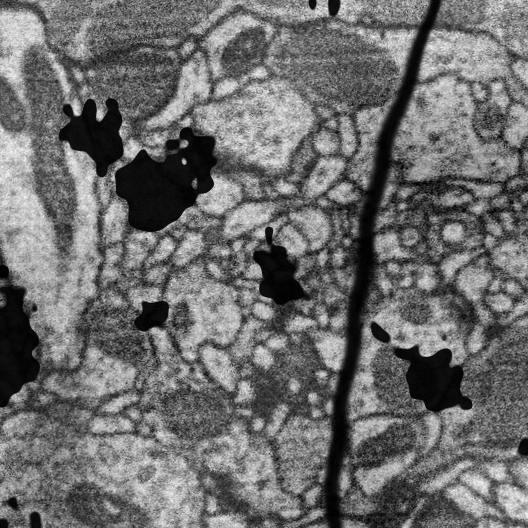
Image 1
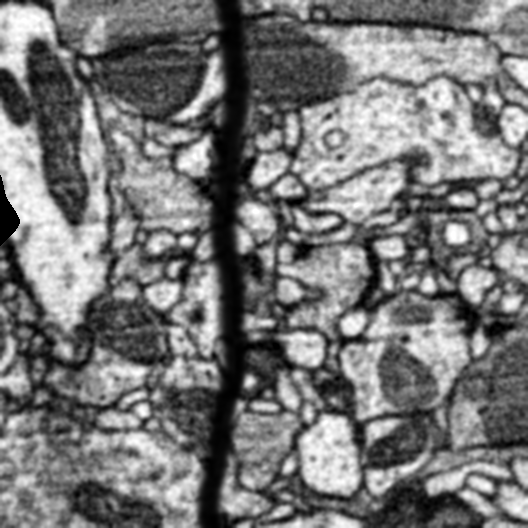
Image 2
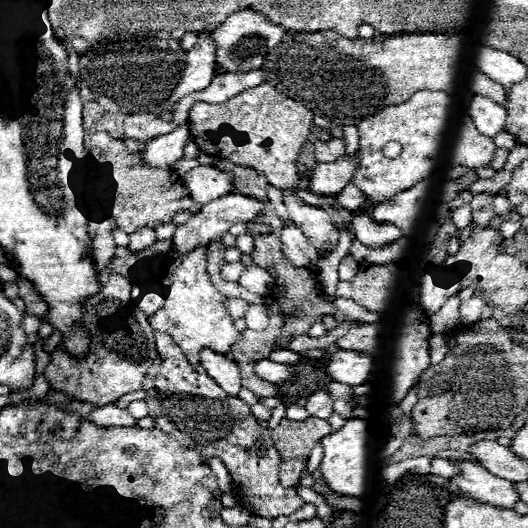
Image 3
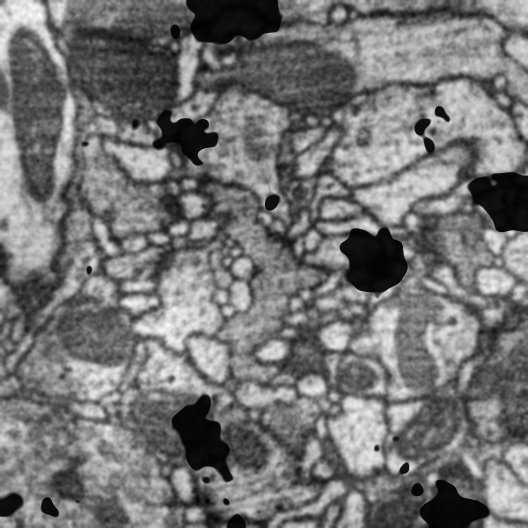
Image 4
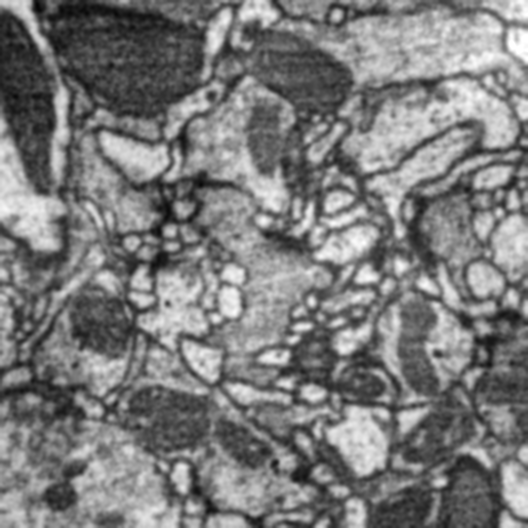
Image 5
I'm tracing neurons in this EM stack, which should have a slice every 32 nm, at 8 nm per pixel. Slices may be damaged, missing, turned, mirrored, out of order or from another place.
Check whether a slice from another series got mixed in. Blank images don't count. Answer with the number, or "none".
none

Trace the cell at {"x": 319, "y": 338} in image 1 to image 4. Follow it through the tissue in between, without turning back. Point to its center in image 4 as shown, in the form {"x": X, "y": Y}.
{"x": 334, "y": 338}

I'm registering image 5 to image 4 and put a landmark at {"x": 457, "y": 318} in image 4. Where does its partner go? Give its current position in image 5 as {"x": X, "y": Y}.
{"x": 454, "y": 328}

